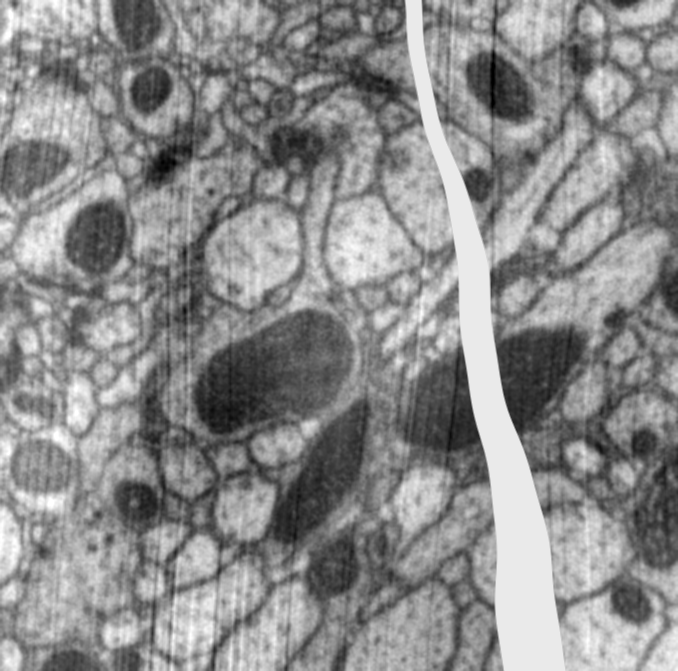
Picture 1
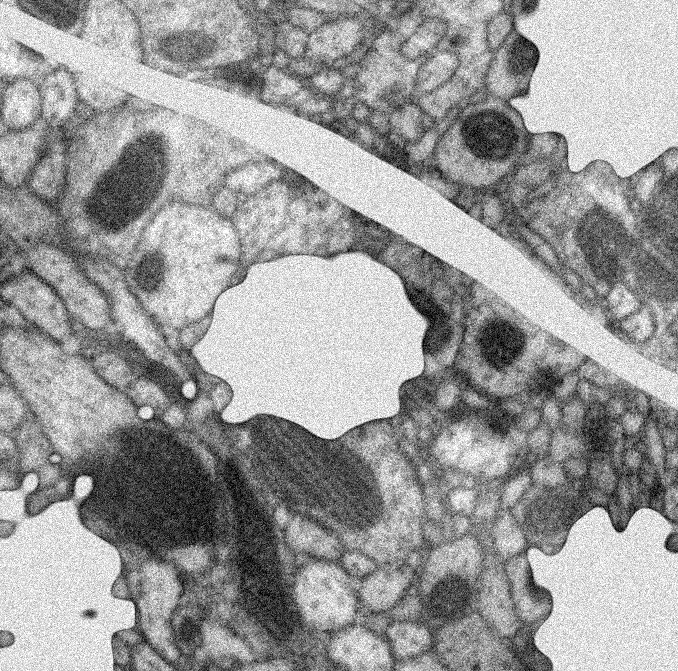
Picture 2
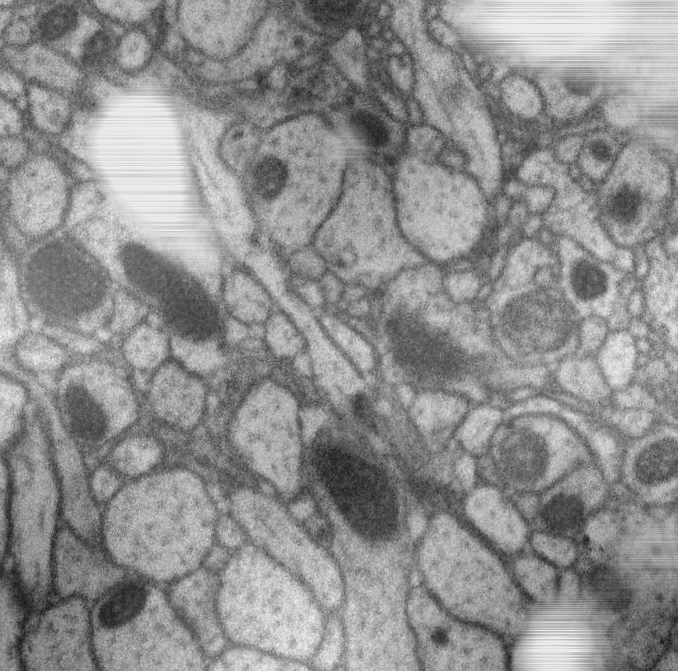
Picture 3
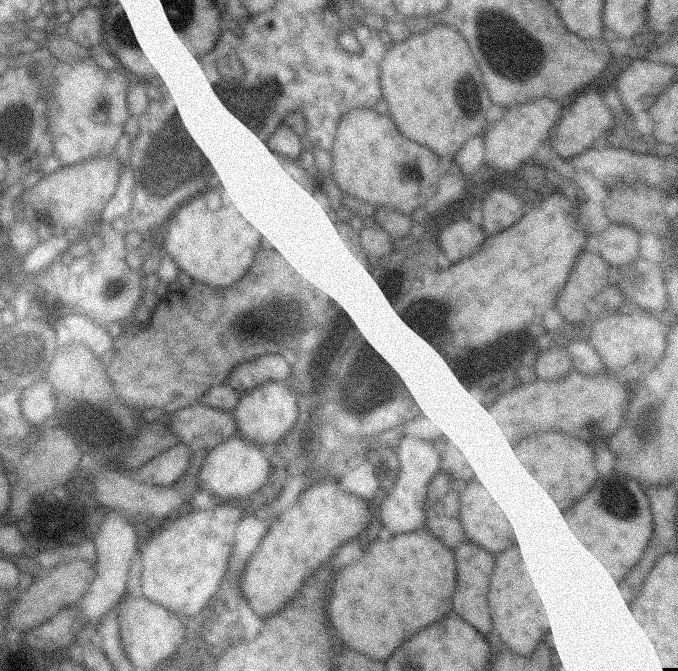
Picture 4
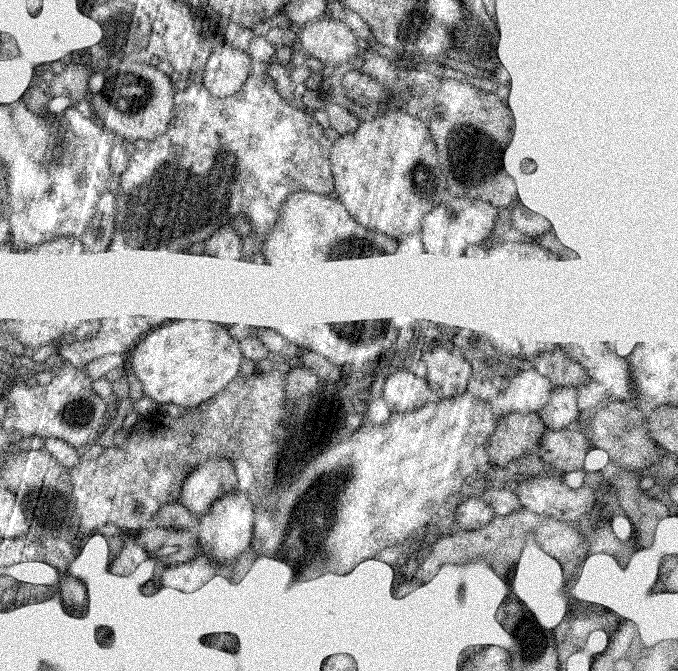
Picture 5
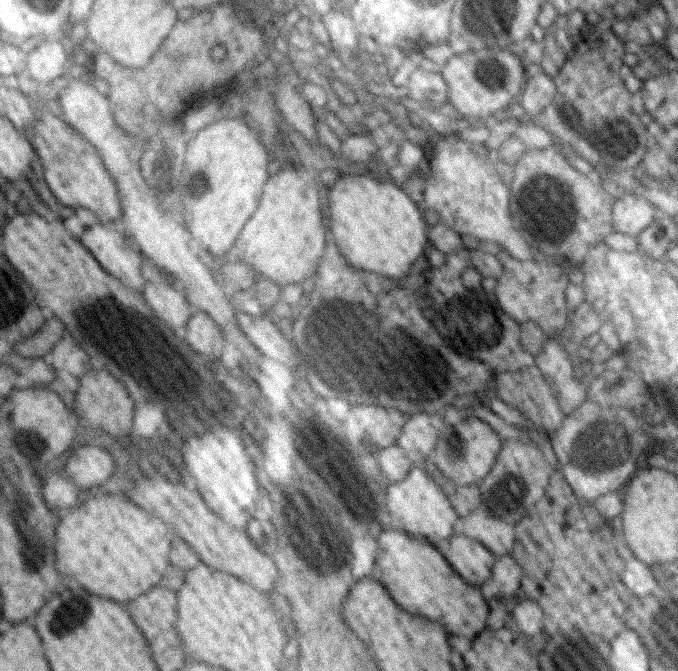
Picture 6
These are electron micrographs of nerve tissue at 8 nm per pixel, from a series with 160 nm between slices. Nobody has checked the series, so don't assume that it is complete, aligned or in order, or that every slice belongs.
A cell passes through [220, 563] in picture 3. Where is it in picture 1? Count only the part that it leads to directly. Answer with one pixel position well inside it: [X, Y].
[477, 626]

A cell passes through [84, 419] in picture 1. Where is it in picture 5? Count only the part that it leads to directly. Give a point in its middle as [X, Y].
[7, 519]

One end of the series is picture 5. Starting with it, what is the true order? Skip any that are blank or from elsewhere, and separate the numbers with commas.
5, 4, 2, 1, 6, 3

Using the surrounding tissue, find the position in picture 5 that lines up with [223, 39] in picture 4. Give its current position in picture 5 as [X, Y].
[176, 126]

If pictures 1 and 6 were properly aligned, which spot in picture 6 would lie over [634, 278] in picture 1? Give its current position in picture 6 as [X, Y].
[55, 279]

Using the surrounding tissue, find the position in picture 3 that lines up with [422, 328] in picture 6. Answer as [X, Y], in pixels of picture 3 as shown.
[490, 327]

